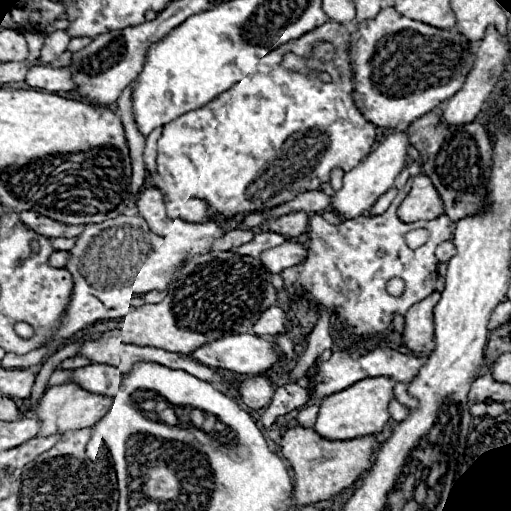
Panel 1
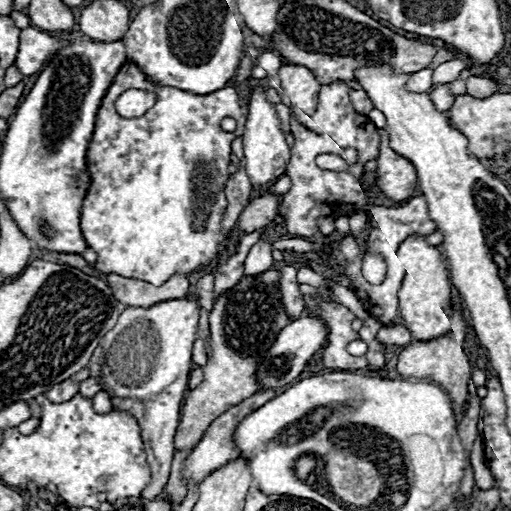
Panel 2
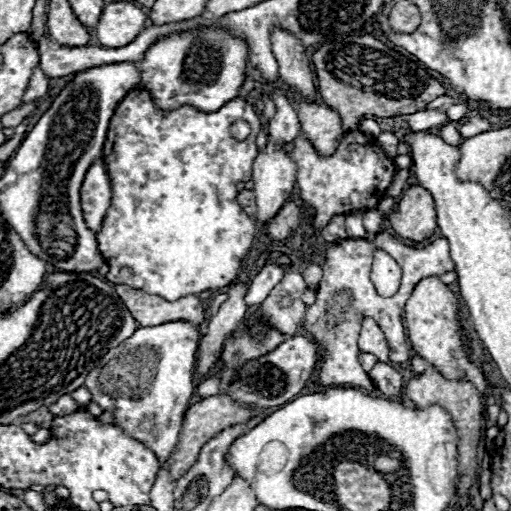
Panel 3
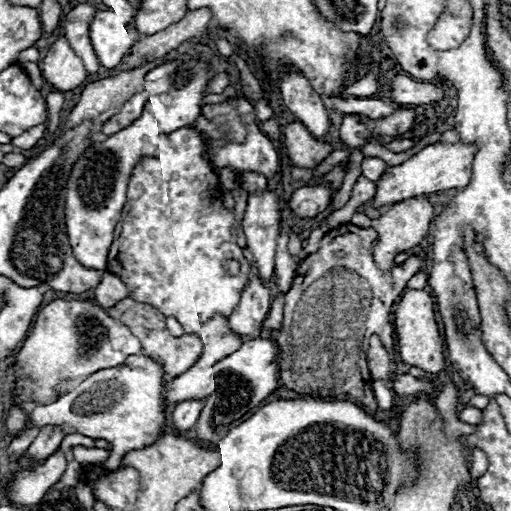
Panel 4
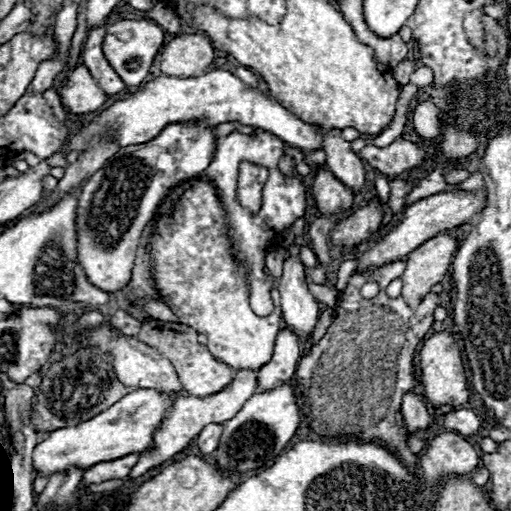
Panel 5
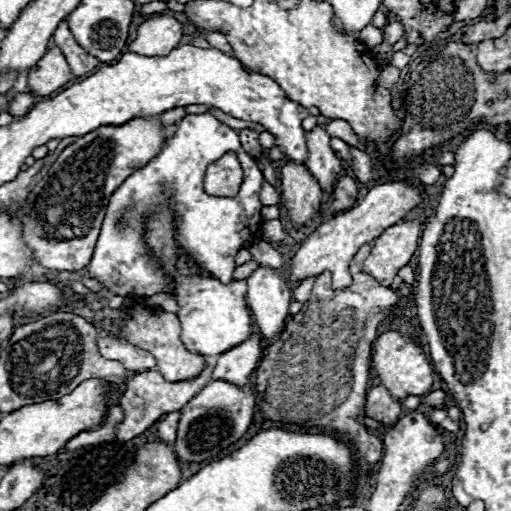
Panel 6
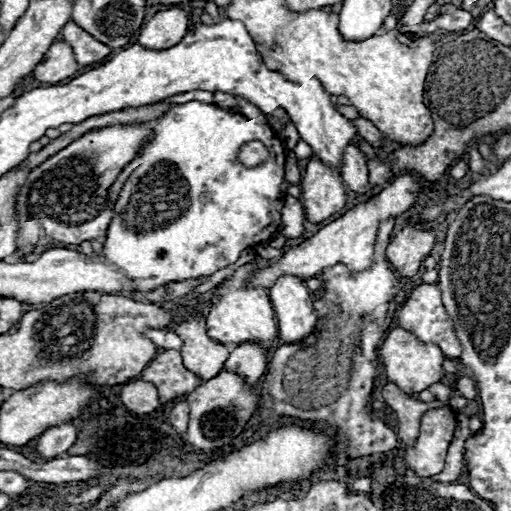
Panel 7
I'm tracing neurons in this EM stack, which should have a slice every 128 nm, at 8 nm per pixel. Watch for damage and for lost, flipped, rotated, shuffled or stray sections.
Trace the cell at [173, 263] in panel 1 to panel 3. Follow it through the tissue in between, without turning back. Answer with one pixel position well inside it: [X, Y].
[146, 383]

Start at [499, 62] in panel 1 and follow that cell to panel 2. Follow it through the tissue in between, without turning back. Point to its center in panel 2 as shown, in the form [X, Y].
[254, 0]

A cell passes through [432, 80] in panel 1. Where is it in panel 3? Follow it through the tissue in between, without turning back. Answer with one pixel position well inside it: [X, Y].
[205, 69]

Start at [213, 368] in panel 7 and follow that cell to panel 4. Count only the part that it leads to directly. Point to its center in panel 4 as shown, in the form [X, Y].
[176, 355]

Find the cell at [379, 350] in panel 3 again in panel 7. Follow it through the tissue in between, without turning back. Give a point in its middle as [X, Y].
[410, 412]

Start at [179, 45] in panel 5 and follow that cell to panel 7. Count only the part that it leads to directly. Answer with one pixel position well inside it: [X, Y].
[165, 30]

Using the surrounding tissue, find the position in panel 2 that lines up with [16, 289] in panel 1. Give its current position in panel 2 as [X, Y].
[104, 438]

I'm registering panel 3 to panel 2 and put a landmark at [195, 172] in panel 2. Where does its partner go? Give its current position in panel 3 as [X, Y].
[210, 181]

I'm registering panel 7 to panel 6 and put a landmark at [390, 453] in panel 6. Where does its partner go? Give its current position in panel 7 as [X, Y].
[407, 439]

